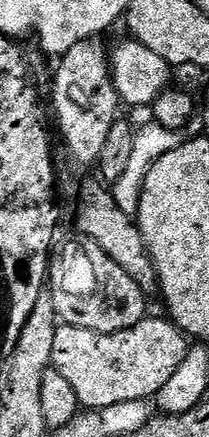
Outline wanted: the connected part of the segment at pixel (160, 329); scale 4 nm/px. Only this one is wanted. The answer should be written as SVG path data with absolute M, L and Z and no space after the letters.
M146 316L138 324L113 334L60 324L54 332L51 369L58 371L70 388L74 388L74 396L78 396L85 411L99 412L130 400L155 399L162 384L178 372L189 349L184 331L164 316Z

